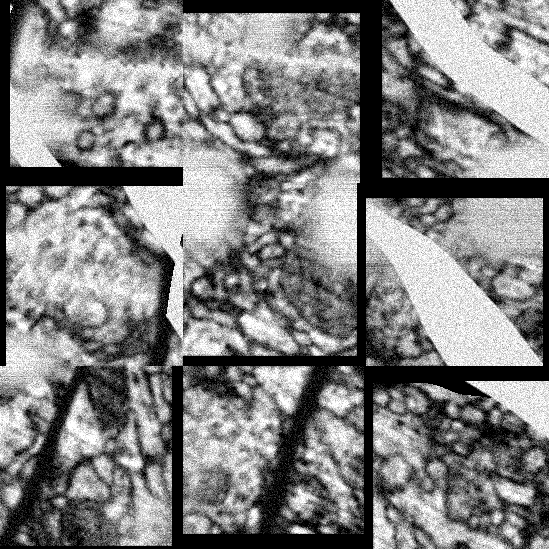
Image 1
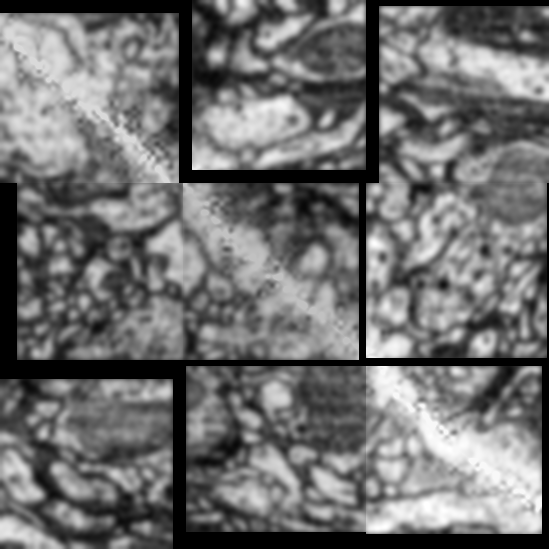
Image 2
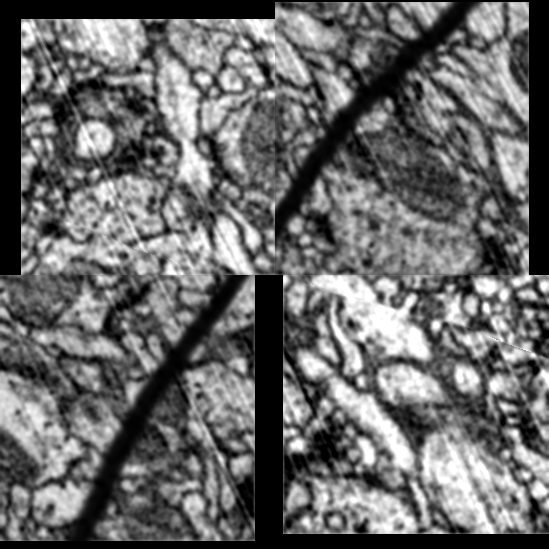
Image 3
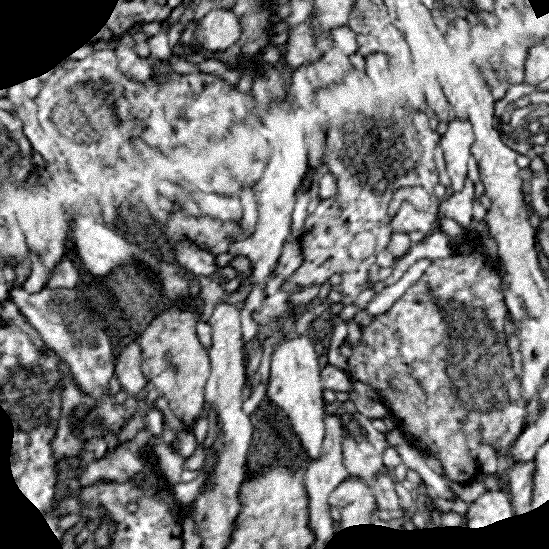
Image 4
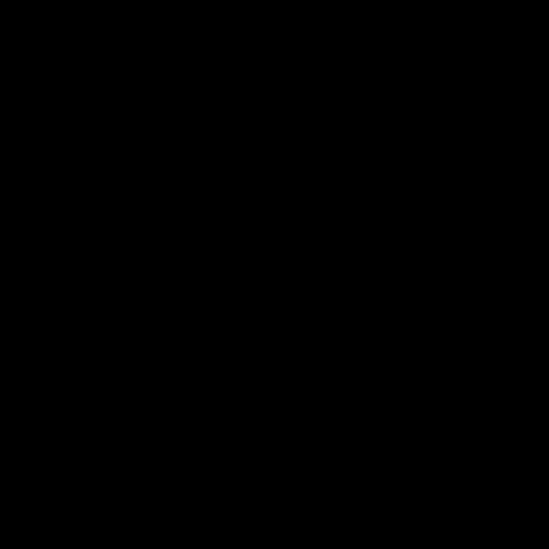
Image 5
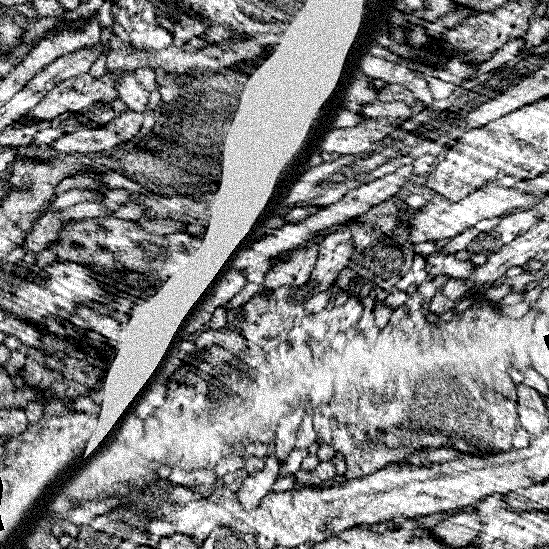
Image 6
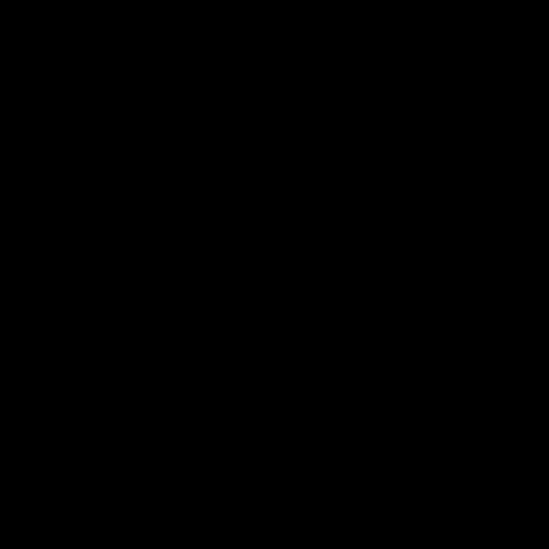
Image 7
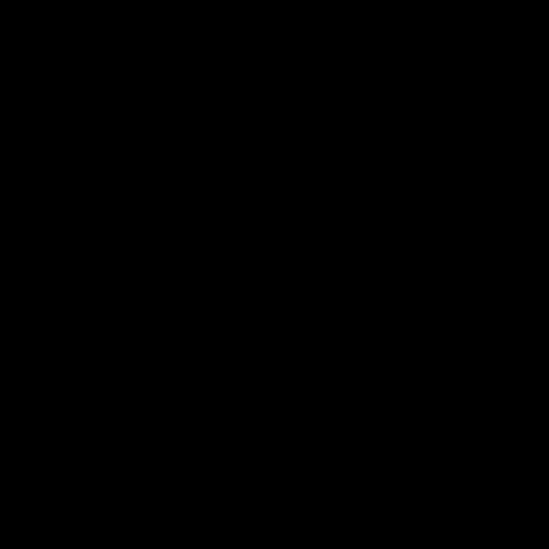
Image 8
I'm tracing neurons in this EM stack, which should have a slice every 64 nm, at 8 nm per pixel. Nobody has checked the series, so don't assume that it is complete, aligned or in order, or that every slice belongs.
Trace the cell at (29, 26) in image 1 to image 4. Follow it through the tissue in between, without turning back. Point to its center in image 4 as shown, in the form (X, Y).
(172, 328)

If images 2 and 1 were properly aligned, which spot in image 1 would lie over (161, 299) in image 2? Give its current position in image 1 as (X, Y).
(272, 427)

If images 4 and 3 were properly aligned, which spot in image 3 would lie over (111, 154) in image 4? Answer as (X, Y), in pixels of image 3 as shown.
(89, 289)

